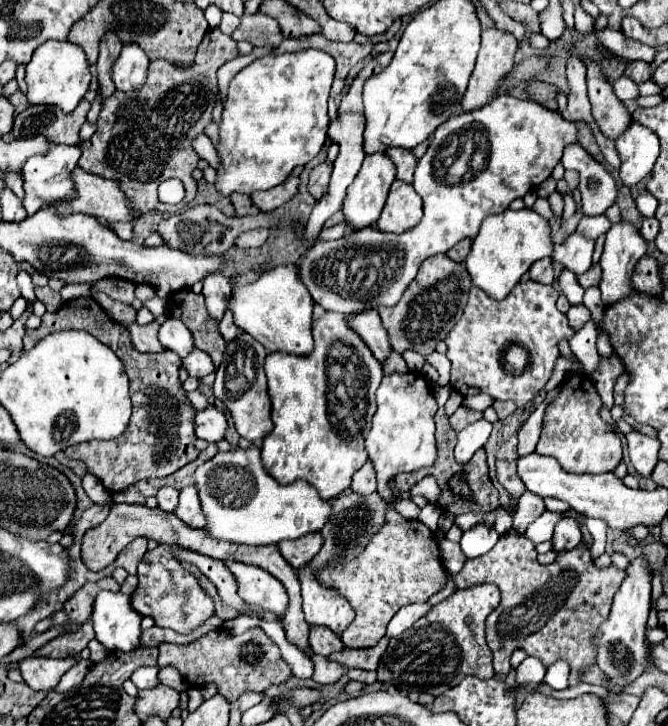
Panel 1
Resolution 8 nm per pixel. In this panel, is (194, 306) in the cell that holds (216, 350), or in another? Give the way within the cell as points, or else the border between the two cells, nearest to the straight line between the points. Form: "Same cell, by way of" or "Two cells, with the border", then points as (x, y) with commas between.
Same cell, by way of (201, 327)

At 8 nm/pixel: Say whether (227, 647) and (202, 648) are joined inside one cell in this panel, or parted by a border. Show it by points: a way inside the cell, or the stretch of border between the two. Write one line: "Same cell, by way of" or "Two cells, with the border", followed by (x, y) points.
Same cell, by way of (214, 650)

